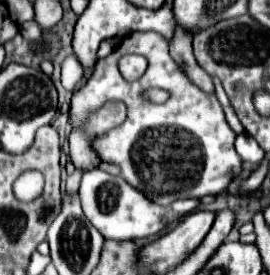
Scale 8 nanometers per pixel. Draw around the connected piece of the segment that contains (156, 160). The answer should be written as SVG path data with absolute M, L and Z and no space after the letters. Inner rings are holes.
M152 30L150 32L132 32L122 40L122 44L110 56L102 58L96 64L86 86L72 96L72 126L80 126L88 118L88 114L92 110L96 110L98 104L104 104L106 100L122 100L128 108L128 118L124 124L110 130L102 138L98 138L96 150L100 152L102 160L116 162L122 168L122 178L128 184L132 184L134 188L138 188L140 192L144 192L152 202L166 206L178 198L200 198L200 196L208 196L208 194L216 196L216 194L224 192L230 186L230 182L242 172L244 162L238 156L238 152L234 150L236 134L228 126L222 106L216 100L216 94L206 94L190 82L188 74L180 66L176 66L176 62L168 54L168 42L162 34L152 32ZM124 54L140 54L148 60L148 68L140 80L126 82L122 78L122 74L118 72L118 60ZM146 88L162 88L170 94L170 98L164 104L144 102L140 94Z

